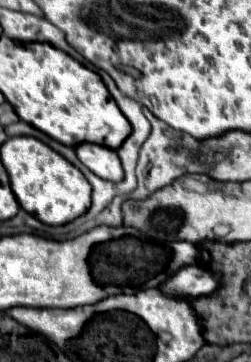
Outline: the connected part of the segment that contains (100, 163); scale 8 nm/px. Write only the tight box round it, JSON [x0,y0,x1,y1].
[76,144,124,182]

